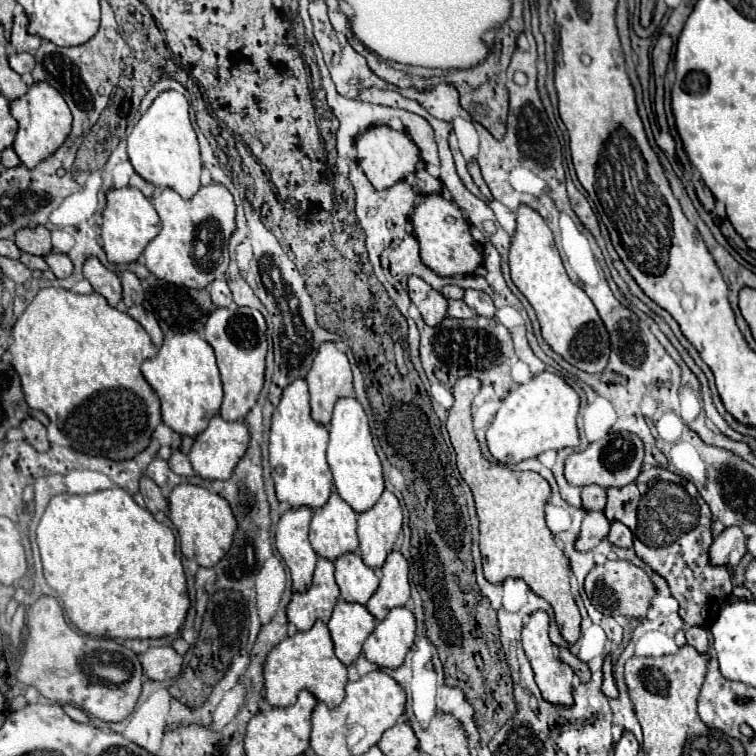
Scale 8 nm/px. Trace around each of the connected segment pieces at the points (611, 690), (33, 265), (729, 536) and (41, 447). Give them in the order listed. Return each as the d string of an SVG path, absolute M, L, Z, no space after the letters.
M607 655L602 665L603 671L603 684L602 691L606 696L611 698L618 698L619 692L614 682L612 673L612 657Z
M22 254L20 260L30 268L30 270L48 270L48 264L42 256L34 256L34 254Z
M740 526L724 528L724 532L718 538L714 538L710 546L712 564L724 564L734 568L744 554L746 554L746 536Z
M26 418L20 424L20 430L24 432L24 438L28 444L32 444L38 452L48 450L48 438L46 438L46 428L36 420L36 418Z

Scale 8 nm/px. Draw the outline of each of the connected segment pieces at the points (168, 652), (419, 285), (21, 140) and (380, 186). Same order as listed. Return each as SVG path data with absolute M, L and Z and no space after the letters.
M172 646L148 648L140 654L140 662L150 680L172 680L182 670L182 656Z
M410 276L408 292L410 292L412 304L418 306L418 310L422 312L422 318L428 326L436 326L446 318L448 300L438 290L434 290L430 284L426 284L422 278Z
M34 82L24 96L10 100L10 110L20 124L12 148L20 156L22 164L28 168L34 168L38 162L42 162L52 152L56 152L56 148L60 148L60 144L70 134L70 128L72 128L70 108L66 100L60 96L60 92L52 88L48 82Z
M388 126L368 128L356 140L356 150L358 150L358 164L362 166L364 174L368 176L368 180L376 190L386 190L396 182L404 180L408 174L416 170L416 162L420 160L420 150L414 144L414 140L406 132L398 132Z

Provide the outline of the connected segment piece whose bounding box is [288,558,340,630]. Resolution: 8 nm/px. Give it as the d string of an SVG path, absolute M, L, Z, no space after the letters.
M318 558L310 588L306 592L294 592L288 604L288 622L298 630L310 630L316 620L328 622L338 598L340 590L334 582L334 562Z

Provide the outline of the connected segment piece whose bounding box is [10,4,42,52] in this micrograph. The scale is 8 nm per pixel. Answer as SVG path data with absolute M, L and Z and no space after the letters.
M20 4L14 10L14 28L10 42L16 48L16 52L34 52L42 44L40 36L28 34L28 16Z

